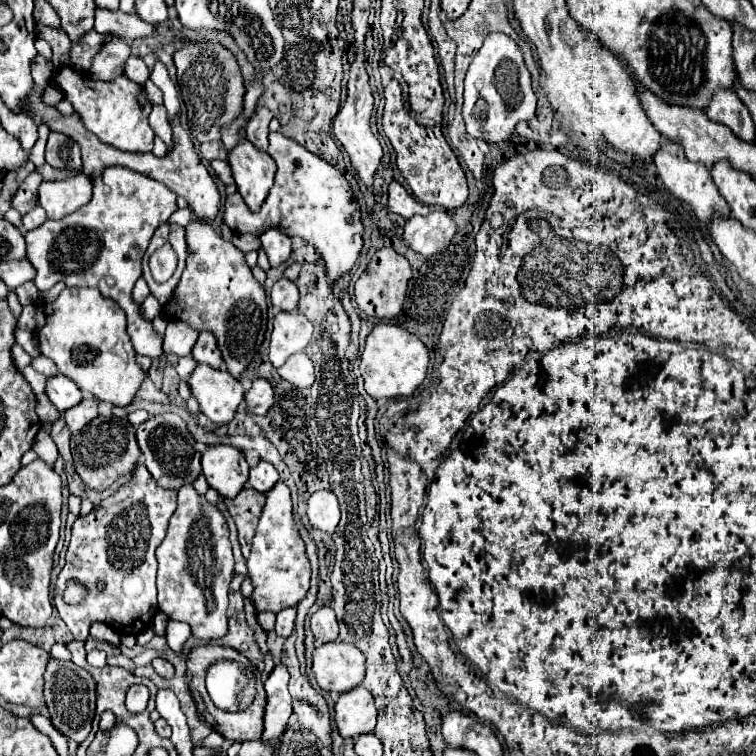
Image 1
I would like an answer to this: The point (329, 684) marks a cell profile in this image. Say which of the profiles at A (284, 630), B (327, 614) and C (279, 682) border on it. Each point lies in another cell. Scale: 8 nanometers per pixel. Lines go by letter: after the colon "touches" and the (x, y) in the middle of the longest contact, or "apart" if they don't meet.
A: apart
B: touches (327, 642)
C: apart

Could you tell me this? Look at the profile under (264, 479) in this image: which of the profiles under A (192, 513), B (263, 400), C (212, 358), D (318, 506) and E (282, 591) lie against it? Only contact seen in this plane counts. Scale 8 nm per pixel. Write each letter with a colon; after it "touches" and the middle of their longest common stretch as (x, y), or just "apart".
A: apart
B: apart
C: apart
D: apart
E: touches (273, 486)

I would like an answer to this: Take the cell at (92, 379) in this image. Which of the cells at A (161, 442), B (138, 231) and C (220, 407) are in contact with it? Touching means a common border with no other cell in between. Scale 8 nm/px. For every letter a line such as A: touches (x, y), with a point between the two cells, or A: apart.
A: apart
B: touches (114, 302)
C: apart

